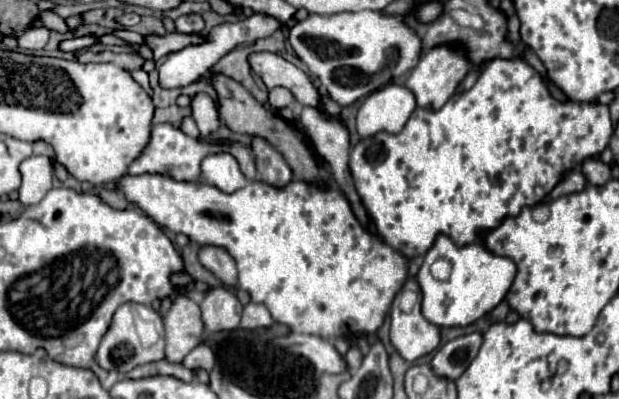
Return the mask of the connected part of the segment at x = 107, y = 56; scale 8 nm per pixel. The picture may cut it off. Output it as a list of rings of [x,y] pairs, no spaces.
[[[103,52],[103,62],[115,62],[115,64],[119,64],[121,68],[125,68],[125,70],[135,70],[135,68],[139,68],[141,64],[143,64],[143,58],[139,56],[139,54],[113,54],[113,52]]]

